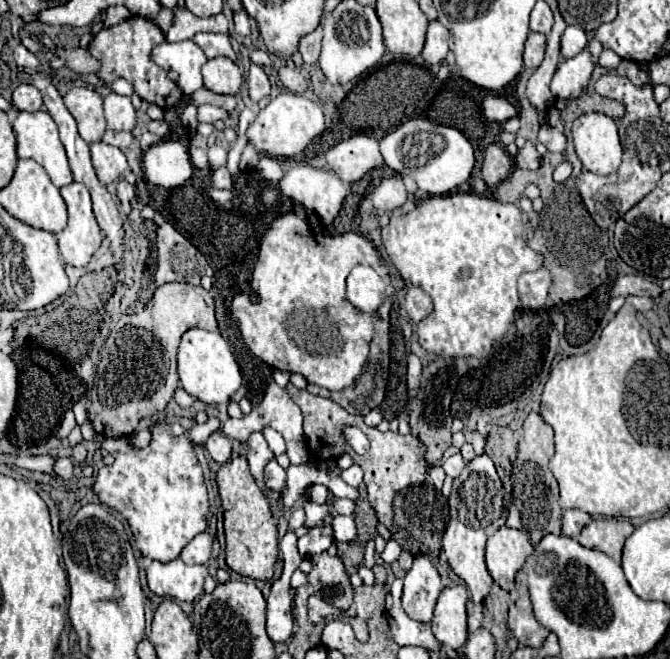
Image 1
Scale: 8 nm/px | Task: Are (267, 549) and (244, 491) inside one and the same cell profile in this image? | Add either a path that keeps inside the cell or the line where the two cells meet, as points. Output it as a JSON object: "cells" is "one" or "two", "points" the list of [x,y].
{"cells":"one","points":[[266,551],[253,541],[255,516]]}

